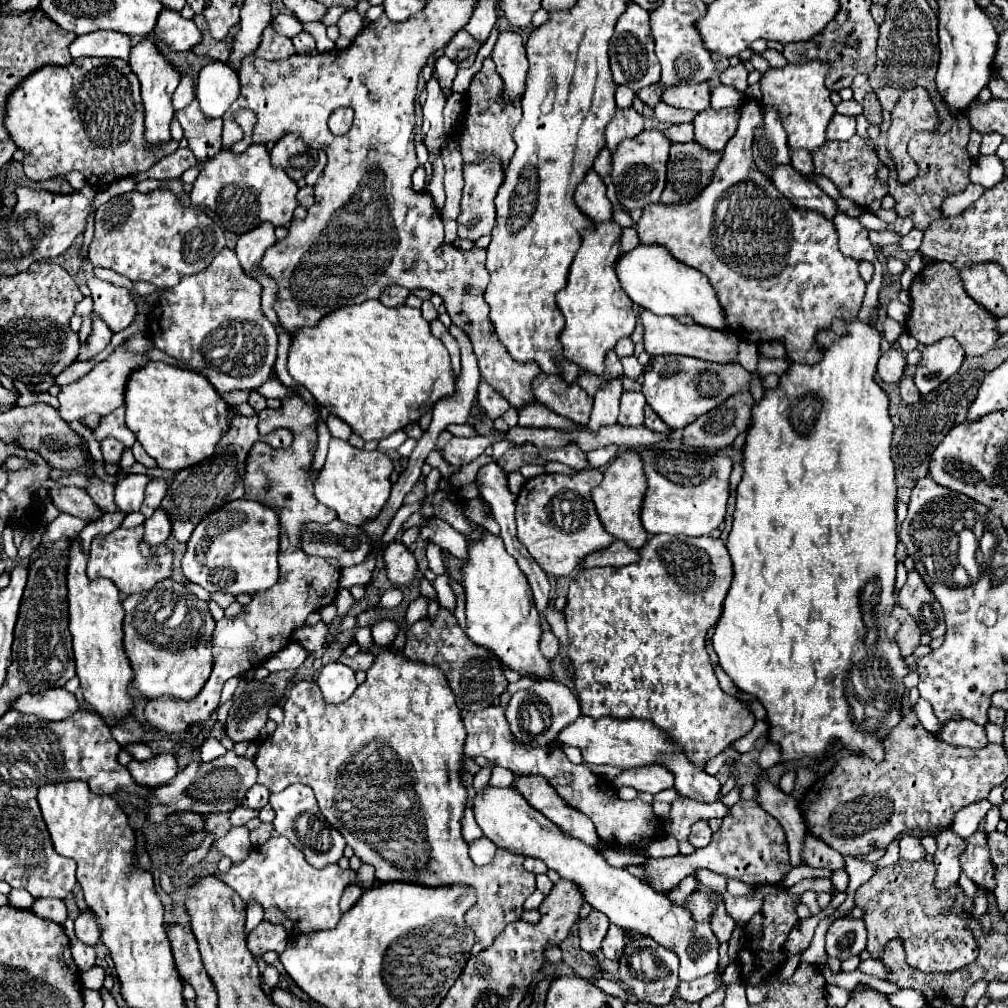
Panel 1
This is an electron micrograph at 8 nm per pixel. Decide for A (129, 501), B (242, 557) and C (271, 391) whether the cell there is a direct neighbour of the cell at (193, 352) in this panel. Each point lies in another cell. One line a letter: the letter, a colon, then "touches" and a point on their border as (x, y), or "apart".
A: apart
B: apart
C: touches (264, 381)

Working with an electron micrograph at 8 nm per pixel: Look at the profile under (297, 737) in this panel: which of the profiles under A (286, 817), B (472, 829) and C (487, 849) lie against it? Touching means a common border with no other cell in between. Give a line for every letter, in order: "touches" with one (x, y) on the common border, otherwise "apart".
A: touches (317, 805)
B: touches (460, 828)
C: touches (476, 863)

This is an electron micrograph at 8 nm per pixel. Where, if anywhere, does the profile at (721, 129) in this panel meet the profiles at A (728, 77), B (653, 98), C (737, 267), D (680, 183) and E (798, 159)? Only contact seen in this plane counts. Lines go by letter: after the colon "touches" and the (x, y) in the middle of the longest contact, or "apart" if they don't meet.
A: apart
B: apart
C: touches (735, 130)
D: touches (707, 148)
E: apart

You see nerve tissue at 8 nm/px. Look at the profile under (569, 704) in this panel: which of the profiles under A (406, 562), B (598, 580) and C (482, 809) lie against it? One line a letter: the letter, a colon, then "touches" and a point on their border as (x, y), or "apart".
A: apart
B: touches (578, 702)
C: apart

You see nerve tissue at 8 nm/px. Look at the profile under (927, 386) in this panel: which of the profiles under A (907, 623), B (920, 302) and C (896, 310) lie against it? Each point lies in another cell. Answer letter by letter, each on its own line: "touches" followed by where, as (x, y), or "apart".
A: apart
B: touches (955, 339)
C: apart

